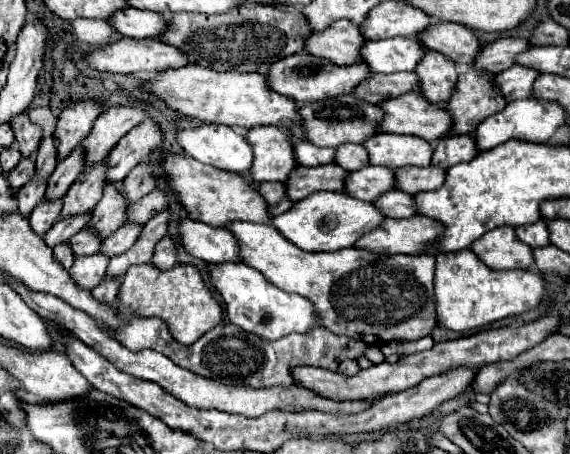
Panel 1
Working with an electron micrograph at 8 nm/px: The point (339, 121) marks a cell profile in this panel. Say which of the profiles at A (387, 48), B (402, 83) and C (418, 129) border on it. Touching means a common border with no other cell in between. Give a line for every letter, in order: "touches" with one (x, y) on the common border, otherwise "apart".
A: apart
B: touches (364, 100)
C: touches (381, 119)

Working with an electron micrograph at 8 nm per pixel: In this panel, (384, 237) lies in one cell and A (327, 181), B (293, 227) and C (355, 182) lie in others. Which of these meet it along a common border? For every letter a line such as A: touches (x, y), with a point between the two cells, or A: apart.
A: apart
B: touches (369, 231)
C: apart

